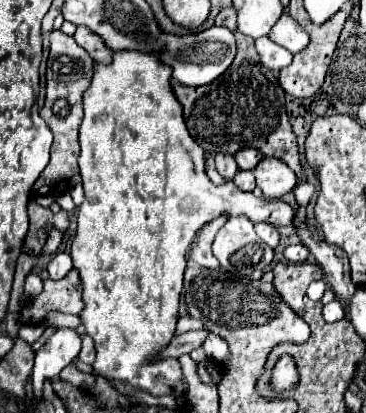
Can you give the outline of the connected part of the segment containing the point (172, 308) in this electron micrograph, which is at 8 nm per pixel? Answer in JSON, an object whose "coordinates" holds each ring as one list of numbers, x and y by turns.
{"coordinates":[[117,51,117,53,113,53,113,61,109,65,99,63,95,67,93,81,83,95,85,117,83,117,81,131,79,131,79,143,81,143,79,167,81,167,85,199,83,199,83,203,79,207,79,213,77,213,77,233,75,233,73,243,71,243,71,257,73,257,73,265,79,269,79,275,81,275,83,301,85,301,85,309,81,313,81,327,87,335,93,337,95,349,97,349,97,359,93,363,95,373,105,377,105,379,131,383,133,387,145,389,155,397,159,397,159,395,183,397,185,391,187,391,187,381,183,379,181,365,179,365,177,359,161,359,157,363,153,363,151,359,169,343,169,339,175,333,175,325,177,325,177,317,179,317,179,297,181,297,181,289,183,289,183,271,187,267,187,257,185,255,189,251,189,245,191,245,195,233,203,225,207,225,209,221,217,219,219,215,227,215,227,217,245,215,253,223,265,221,265,223,271,223,275,227,283,227,283,225,293,223,293,207,287,205,285,201,281,201,281,199,273,199,273,201,271,199,257,199,253,193,239,191,233,183,223,183,223,185,217,187,209,181,209,177,205,175,205,151,191,139,191,135,185,127,185,121,183,121,181,105,179,105,177,97,173,95,169,79,171,79,171,71,163,63,159,63,155,55,145,55,145,53,139,53,139,51]]}

